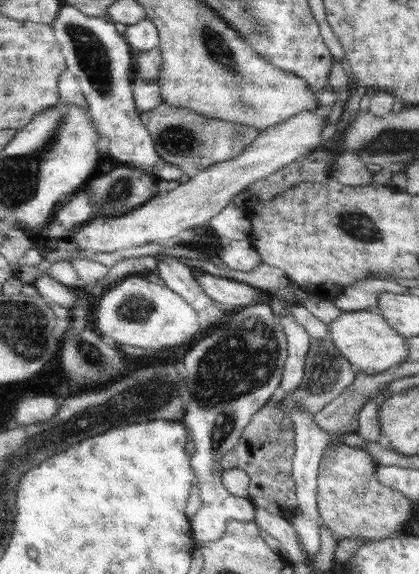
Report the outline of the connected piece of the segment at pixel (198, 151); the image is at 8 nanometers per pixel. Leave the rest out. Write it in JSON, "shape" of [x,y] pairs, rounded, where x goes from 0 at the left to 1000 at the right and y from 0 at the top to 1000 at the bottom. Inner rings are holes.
{"shape":[[[384,178],[370,190],[334,195],[337,214],[351,223],[375,268],[389,284],[408,284],[453,310],[513,284],[568,274],[594,251],[618,239],[609,221],[566,213],[496,206],[458,190]]]}

